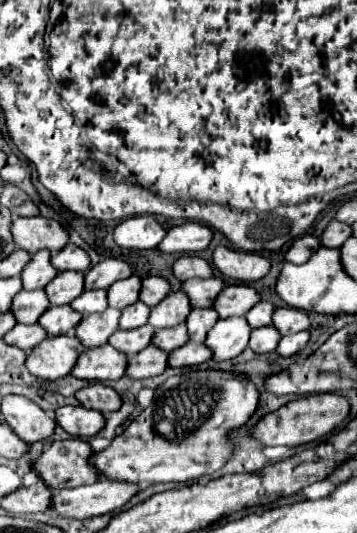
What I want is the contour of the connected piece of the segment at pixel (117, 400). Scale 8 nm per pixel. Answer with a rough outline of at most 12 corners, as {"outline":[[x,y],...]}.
{"outline":[[93,383],[75,393],[87,409],[117,411],[121,397]]}

